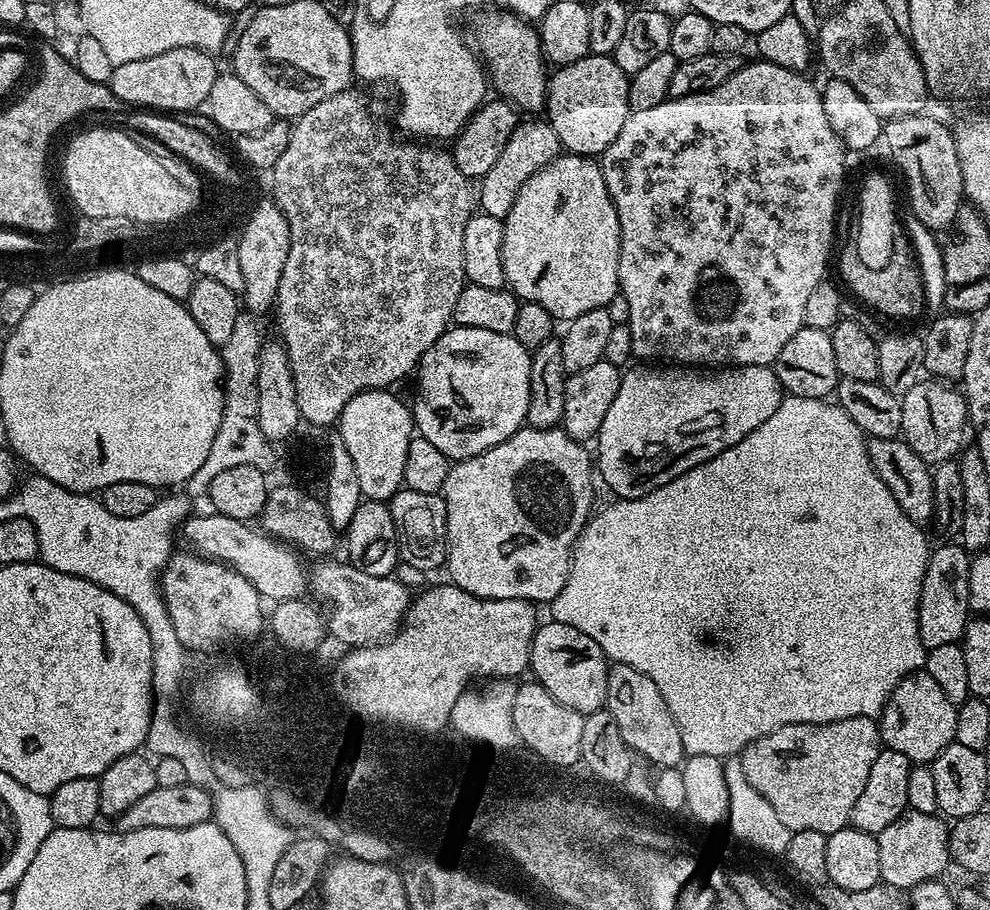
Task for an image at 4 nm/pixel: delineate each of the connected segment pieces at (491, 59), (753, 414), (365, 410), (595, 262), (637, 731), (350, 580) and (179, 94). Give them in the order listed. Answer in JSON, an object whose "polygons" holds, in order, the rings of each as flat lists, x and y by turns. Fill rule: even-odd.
{"polygons":[[[492,10,487,13,488,17,480,24,480,48,479,55,486,65,486,75,491,87,496,88,501,97,509,104,515,106,521,113,536,114,545,107,548,99,549,69,546,67,544,51,540,49,540,33,529,21,523,20,515,12,507,10]],[[767,364,720,366,715,370,701,370,696,366,640,367,644,368,629,367,621,375,618,394,614,394,614,402,610,402,610,410,606,410,600,432,594,438,594,464,599,479,600,476,604,479,613,497,622,500,642,498,742,442,746,434,758,430,778,410,782,399,775,367]],[[370,388,366,392,360,392,342,410,338,421,338,435,350,450,350,459,358,473,358,482,362,485,364,500,391,501,392,496,404,487,404,471,406,470,406,450,410,450,410,442,414,435,414,421,412,409,404,404,392,393,392,390]],[[561,154,554,157,542,170,528,179,518,190,518,198,514,198,514,206,510,206,508,215,504,217,504,233,502,234,502,270,507,287,515,292,521,301,529,300,538,306,542,306,557,321,567,322,578,318,578,314,586,314,586,310,598,310,607,308,610,298,614,298,620,291,620,279,618,278,618,258,620,257,620,227,618,226,618,214,610,194,606,190,606,182,602,178,602,170,595,159,575,154]],[[612,664,608,670,608,703,606,710,618,722,618,731,626,746,631,748,637,757,645,756,657,769,675,768,683,765,686,757,682,746,682,734,678,734,678,722,674,722,674,714,670,714,670,706,666,706,658,686,642,674,642,670,634,670,634,666]],[[324,558,310,568,310,592,321,605,328,604,326,632,348,648,379,644,396,635,410,603,408,588,395,575,362,574,351,562]],[[175,48,166,50,162,54,154,54,154,58,138,58,138,62,122,62,112,69,110,87,112,93,120,99,121,105,137,104,140,110,155,110,163,114,183,114,191,108,207,105,210,89,218,75,218,69,214,61,213,53,203,52,197,48]]]}

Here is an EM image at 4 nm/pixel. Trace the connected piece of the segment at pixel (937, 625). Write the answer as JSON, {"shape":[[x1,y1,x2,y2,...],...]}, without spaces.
{"shape":[[963,543,940,544,928,553,926,574,922,580,918,602,918,634,924,647,946,646,963,641,970,619,970,562,972,556]]}

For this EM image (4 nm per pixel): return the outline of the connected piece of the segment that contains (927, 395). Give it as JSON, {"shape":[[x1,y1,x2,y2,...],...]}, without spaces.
{"shape":[[924,378,920,383,910,386,906,394,900,397,902,406,902,426,900,427,900,436,908,443,910,450,918,454,930,466,935,466,959,457,962,449,965,447,964,431,969,431,970,417,968,414,968,404,964,401,964,393,959,387,951,388,951,383,943,379]]}

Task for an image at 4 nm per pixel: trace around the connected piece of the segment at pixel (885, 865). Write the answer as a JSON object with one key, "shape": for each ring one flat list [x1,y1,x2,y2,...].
{"shape":[[905,810,897,820,890,822,890,826,886,826,886,830,875,833,881,881,901,890,910,890,928,880,943,877,943,872,950,868,949,825,943,822,939,815]]}

